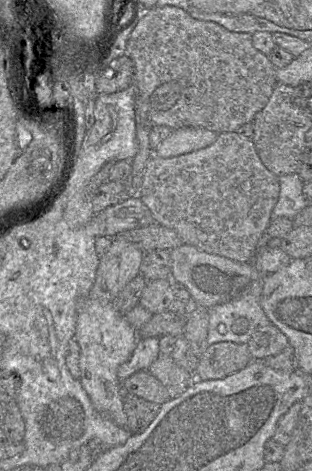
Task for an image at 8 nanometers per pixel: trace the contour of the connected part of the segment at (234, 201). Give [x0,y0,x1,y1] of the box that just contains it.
[137,132,279,263]

